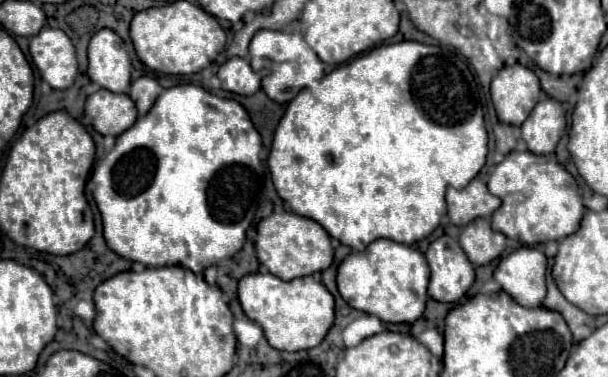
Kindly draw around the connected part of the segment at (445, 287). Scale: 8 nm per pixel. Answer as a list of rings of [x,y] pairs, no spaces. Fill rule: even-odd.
[[[443,235],[435,239],[425,259],[431,269],[429,277],[429,295],[441,303],[455,303],[459,301],[467,289],[475,281],[475,269],[463,249],[459,249],[457,239]]]

